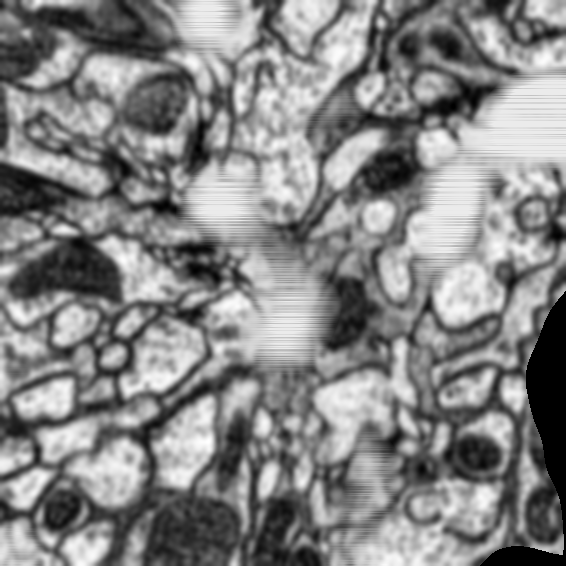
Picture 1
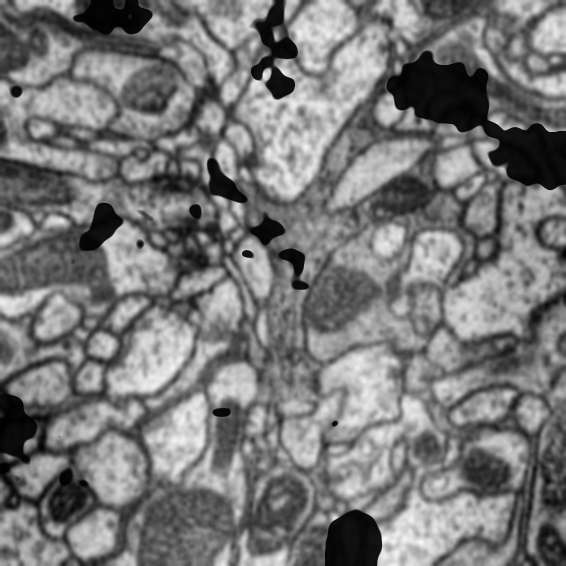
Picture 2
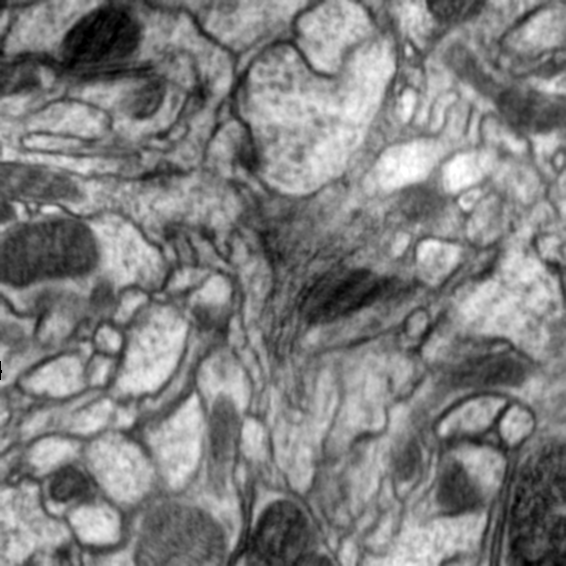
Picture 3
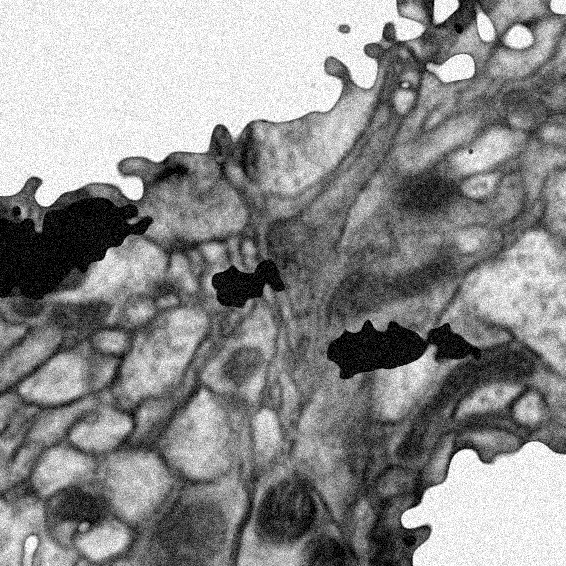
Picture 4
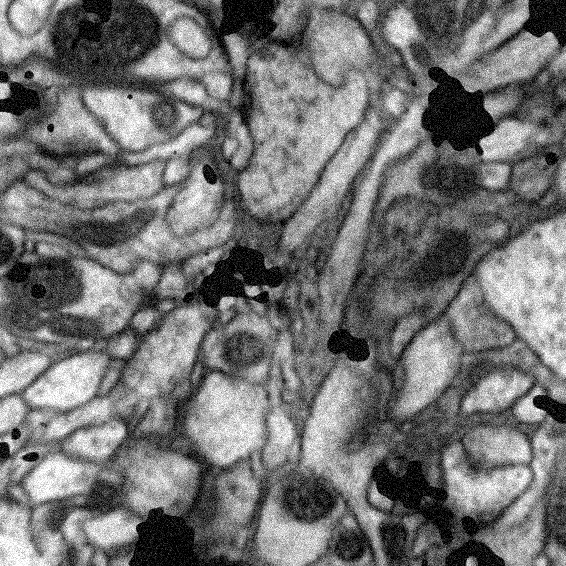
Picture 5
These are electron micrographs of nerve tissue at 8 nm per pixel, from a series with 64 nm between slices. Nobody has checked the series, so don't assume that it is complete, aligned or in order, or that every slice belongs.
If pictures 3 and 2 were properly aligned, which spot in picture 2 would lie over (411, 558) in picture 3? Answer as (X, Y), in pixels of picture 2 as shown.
(425, 533)

